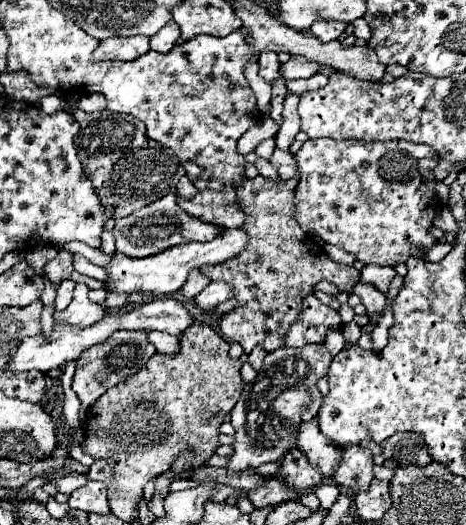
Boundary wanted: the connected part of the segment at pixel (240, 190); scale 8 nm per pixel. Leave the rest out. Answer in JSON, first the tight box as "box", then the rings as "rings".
{"box":[199,175,359,353],"rings":[[[258,175],[235,187],[237,205],[247,215],[243,231],[247,233],[249,243],[229,261],[199,267],[209,281],[225,281],[233,289],[233,297],[239,305],[219,319],[219,329],[225,341],[237,341],[245,353],[251,353],[255,345],[261,345],[265,351],[283,347],[283,333],[287,333],[287,325],[297,317],[295,309],[303,297],[313,293],[313,287],[319,281],[331,281],[347,293],[351,293],[359,281],[355,267],[331,261],[323,247],[315,245],[313,239],[295,225],[295,219],[291,217],[291,195],[297,183],[299,175],[284,183]]]}

